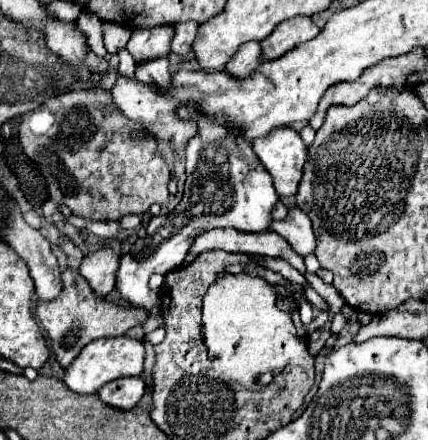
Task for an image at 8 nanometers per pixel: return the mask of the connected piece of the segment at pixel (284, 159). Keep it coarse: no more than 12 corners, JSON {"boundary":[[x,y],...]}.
{"boundary":[[278,127],[254,151],[280,197],[296,195],[308,157],[300,133]]}

